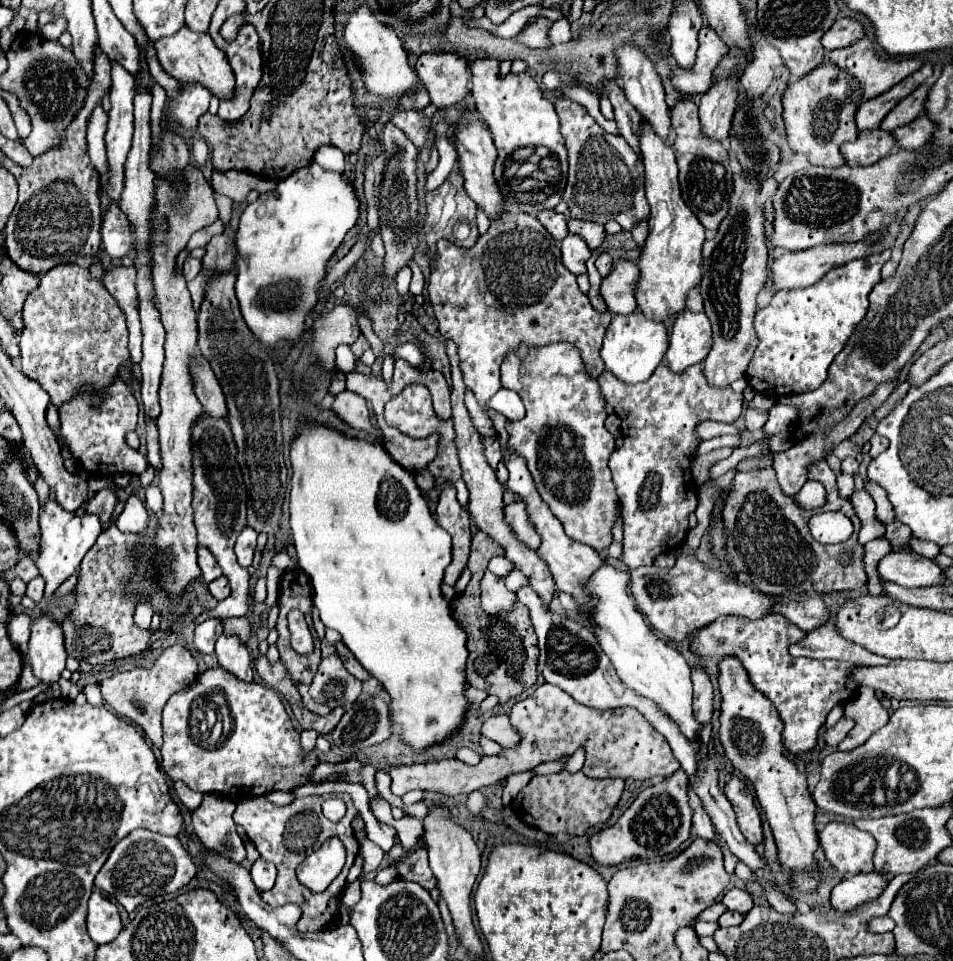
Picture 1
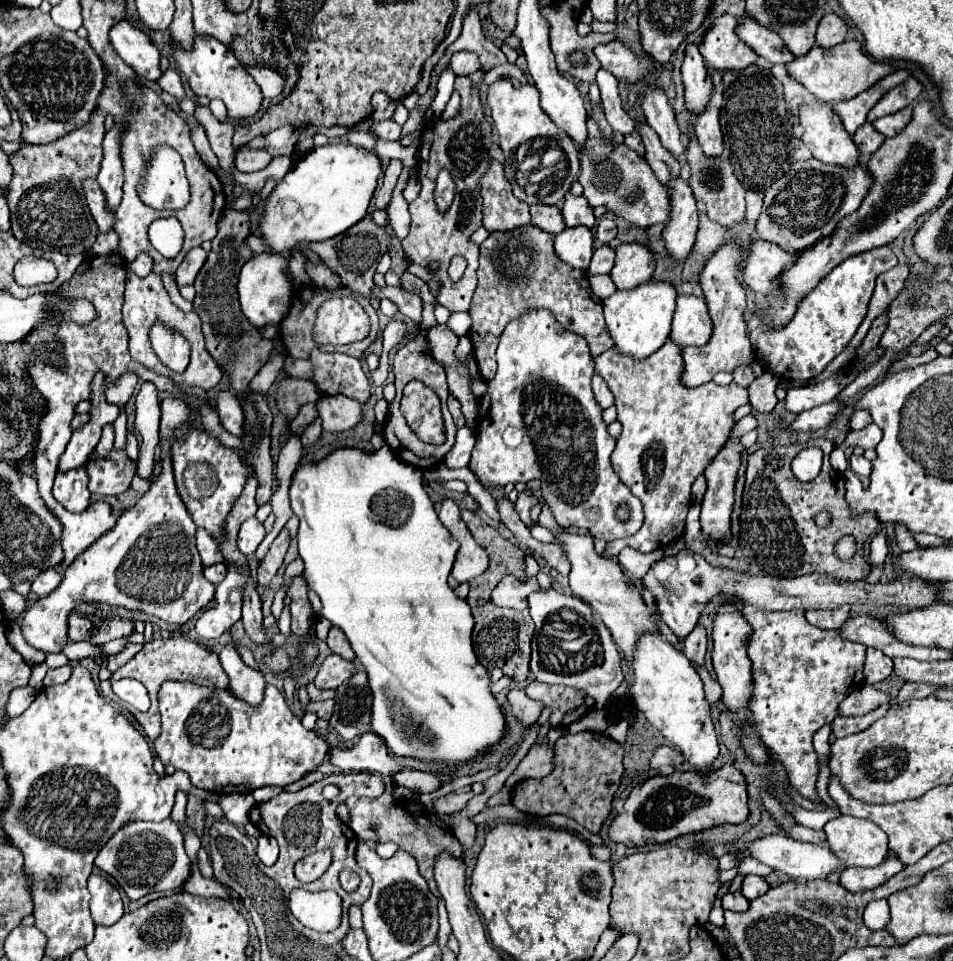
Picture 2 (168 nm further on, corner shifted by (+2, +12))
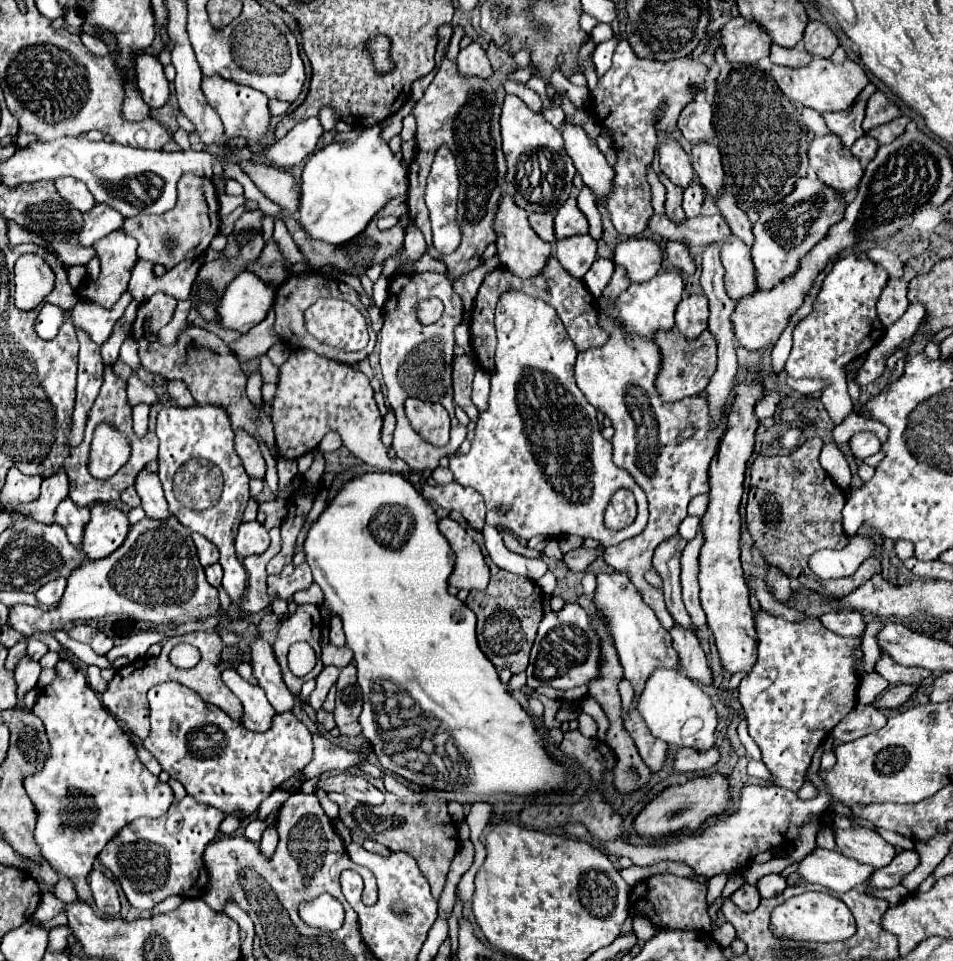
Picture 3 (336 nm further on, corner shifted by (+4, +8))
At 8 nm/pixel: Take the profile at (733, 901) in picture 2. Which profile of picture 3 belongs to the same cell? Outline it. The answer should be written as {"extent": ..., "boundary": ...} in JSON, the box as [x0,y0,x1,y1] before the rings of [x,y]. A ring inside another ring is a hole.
{"extent":[729,885,761,911],"boundary":[[[743,885],[743,887],[739,887],[729,899],[731,899],[741,911],[753,911],[753,909],[759,905],[759,901],[761,901],[755,885]]]}

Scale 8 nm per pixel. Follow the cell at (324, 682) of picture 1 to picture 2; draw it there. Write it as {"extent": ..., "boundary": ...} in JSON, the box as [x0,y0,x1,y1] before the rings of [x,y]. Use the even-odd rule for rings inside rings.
{"extent":[313,653,355,689],"boundary":[[[331,653],[323,661],[323,665],[321,665],[321,669],[319,669],[319,673],[317,673],[317,677],[315,677],[313,683],[319,689],[337,689],[353,673],[355,673],[355,667],[353,667],[351,661],[345,661],[343,657]]]}

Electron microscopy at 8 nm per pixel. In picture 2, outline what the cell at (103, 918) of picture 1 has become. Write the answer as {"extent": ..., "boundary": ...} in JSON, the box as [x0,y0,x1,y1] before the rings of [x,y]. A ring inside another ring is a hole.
{"extent":[89,873,123,925],"boundary":[[[99,873],[89,877],[91,917],[97,925],[113,925],[123,915],[123,901],[119,891]]]}

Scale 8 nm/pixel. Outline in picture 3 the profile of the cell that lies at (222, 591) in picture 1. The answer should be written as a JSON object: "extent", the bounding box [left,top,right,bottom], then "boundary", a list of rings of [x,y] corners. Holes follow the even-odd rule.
{"extent":[205,563,223,587],"boundary":[[[215,563],[215,565],[209,565],[205,569],[205,575],[207,575],[207,581],[213,585],[213,587],[221,587],[221,577],[223,577],[223,571],[221,571],[221,565]]]}

